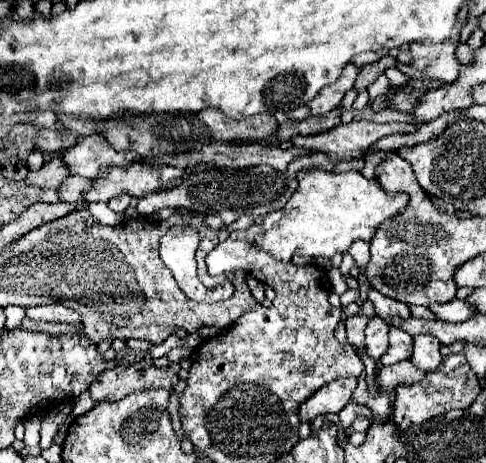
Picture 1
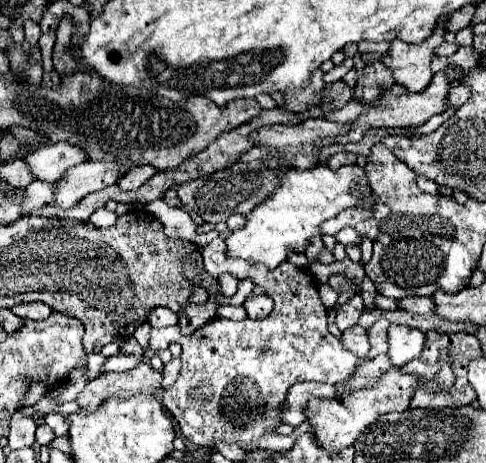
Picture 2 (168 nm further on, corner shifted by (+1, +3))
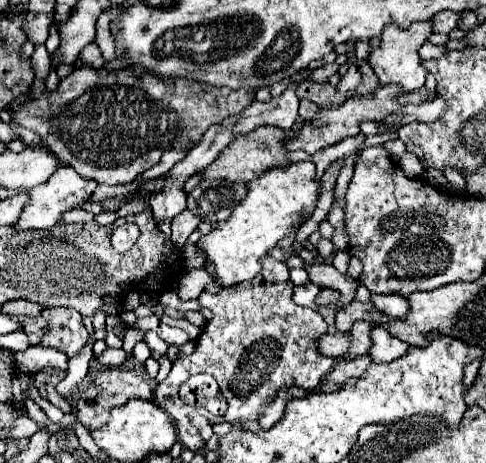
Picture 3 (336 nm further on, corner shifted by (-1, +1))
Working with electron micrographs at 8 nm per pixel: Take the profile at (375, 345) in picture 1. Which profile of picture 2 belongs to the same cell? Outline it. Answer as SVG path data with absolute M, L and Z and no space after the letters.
M355 325L353 329L347 329L347 331L343 333L343 337L341 337L341 343L343 343L349 351L357 353L361 359L367 359L367 353L369 353L369 349L371 349L371 345L369 345L369 335L367 335L367 331L365 331L363 327L359 327L359 325Z

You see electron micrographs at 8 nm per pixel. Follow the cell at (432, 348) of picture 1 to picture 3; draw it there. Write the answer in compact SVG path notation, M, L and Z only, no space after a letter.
M375 325L371 329L371 347L369 347L369 357L373 363L389 363L399 359L401 355L407 353L409 343L403 343L401 339L395 339L387 329Z

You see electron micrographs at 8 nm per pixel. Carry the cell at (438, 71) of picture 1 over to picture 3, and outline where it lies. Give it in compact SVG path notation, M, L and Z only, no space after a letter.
M423 21L423 23L413 23L409 29L399 29L399 27L383 27L383 33L379 35L379 47L375 47L369 55L369 65L373 67L375 75L379 77L379 81L383 85L401 85L401 89L405 93L417 91L425 85L425 77L427 77L427 69L421 65L419 59L419 47L427 41L427 37L431 35L431 23Z

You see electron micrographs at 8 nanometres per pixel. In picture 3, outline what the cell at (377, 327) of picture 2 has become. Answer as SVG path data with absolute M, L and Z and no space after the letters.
M355 321L351 331L349 331L349 337L351 337L351 343L349 343L349 349L345 351L345 359L355 359L359 355L367 355L367 347L371 347L371 323L367 321Z

